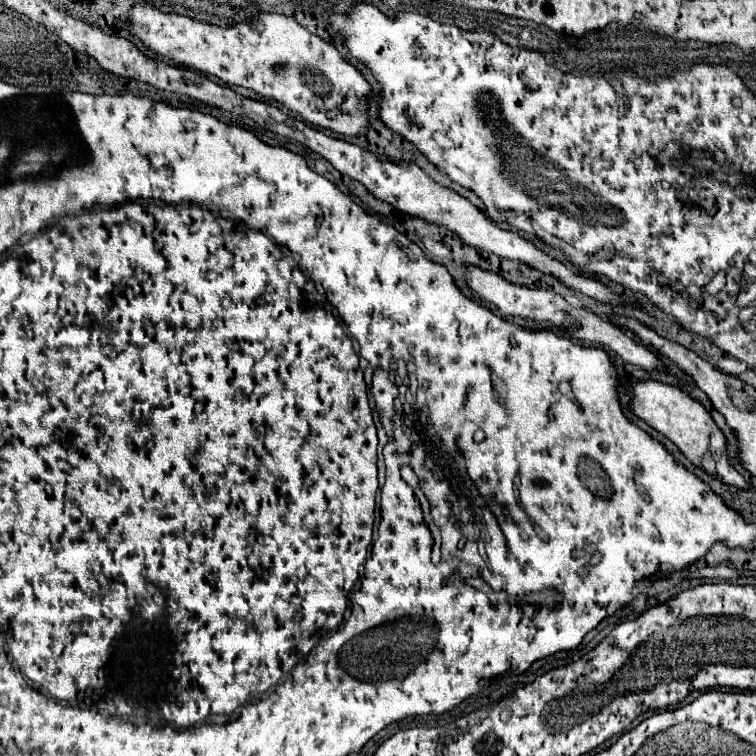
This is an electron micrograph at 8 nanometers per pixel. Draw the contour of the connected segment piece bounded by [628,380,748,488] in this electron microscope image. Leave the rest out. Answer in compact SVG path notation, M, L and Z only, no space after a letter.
M636 380L636 382L632 382L632 394L630 394L628 408L636 418L640 418L648 426L652 426L660 434L664 434L668 440L672 440L694 466L700 466L700 456L706 450L710 450L712 458L716 462L716 476L722 482L734 484L738 488L748 486L746 480L728 462L728 456L724 450L726 438L724 438L722 430L716 426L716 422L712 420L708 410L698 400L688 396L684 390L680 390L678 386L670 386L670 384L656 382L656 380Z

